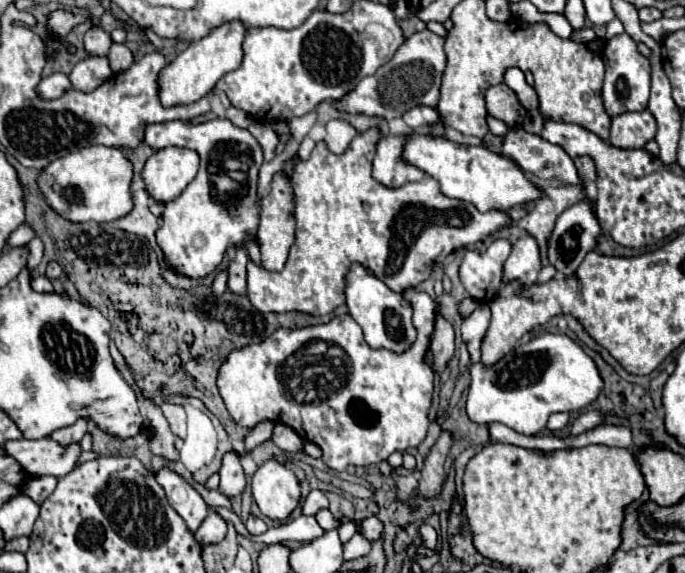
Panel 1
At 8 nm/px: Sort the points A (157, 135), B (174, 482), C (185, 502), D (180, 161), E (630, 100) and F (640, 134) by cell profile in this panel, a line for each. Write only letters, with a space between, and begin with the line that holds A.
A
B C
D
E
F

